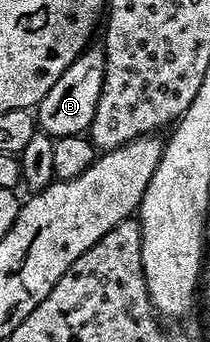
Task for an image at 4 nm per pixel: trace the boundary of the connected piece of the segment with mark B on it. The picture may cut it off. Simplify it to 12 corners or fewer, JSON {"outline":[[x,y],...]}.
{"outline":[[93,44],[35,107],[40,133],[85,134],[103,92],[105,51]]}

